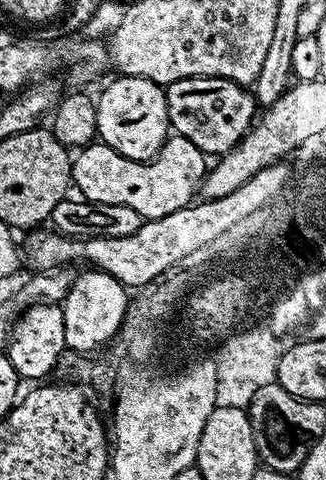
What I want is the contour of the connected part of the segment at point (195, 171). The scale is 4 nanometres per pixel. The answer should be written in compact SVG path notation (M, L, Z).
M176 133L170 134L157 156L148 161L128 159L106 143L94 141L72 156L71 183L76 194L86 203L127 205L127 209L135 209L135 213L139 213L142 220L158 219L194 202L206 176L205 162L205 152L187 141L187 137Z

